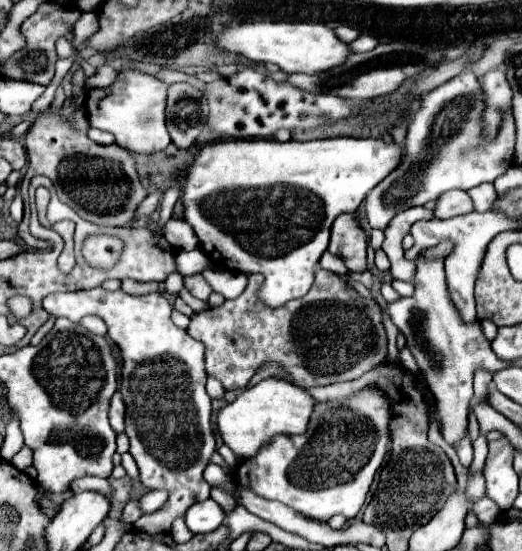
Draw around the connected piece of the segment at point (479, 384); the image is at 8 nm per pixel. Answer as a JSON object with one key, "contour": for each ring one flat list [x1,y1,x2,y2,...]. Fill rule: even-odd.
{"contour":[[478,369,478,373,474,373,474,395,476,395,476,401,480,401,480,403,486,401,486,393,490,389,490,381,492,381,492,373,490,371]]}

